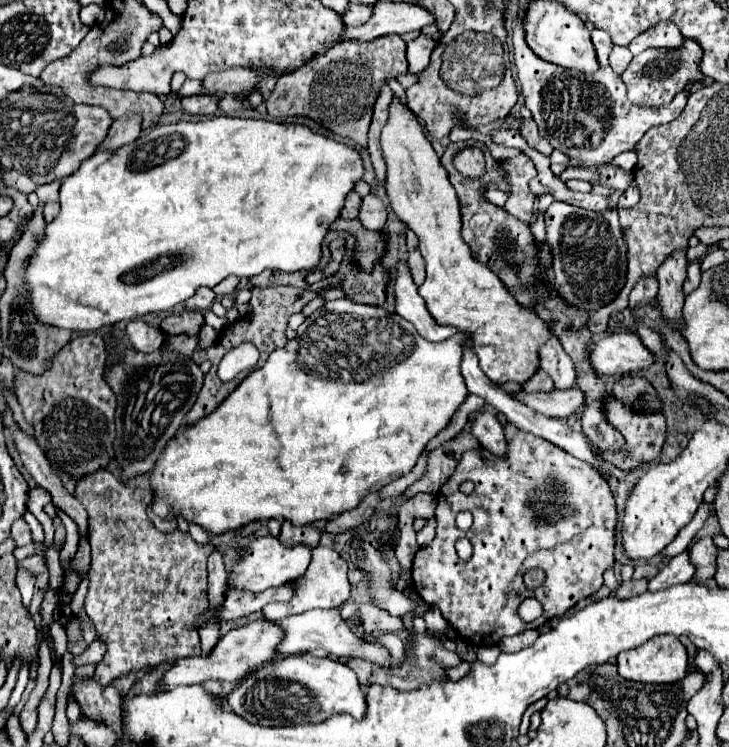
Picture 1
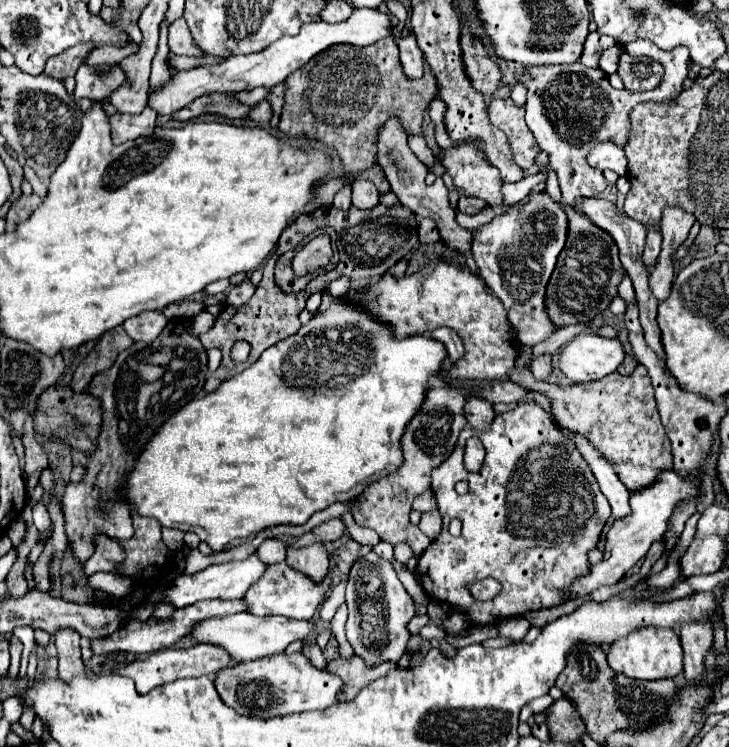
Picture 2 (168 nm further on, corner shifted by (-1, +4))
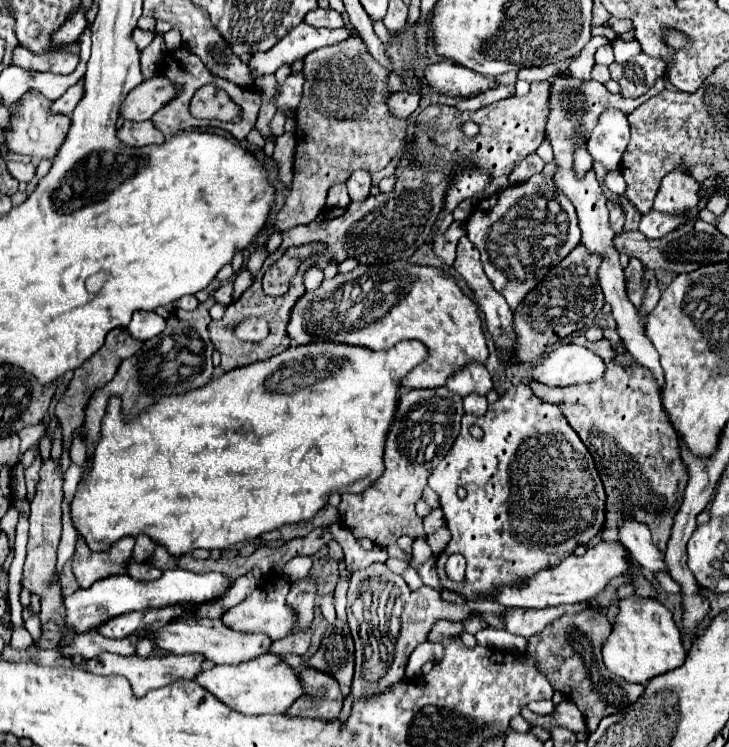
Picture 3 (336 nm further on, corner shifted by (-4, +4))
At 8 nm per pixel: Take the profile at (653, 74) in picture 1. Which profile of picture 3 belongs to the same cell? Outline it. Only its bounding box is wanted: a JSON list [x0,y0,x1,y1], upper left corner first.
[610,54,666,98]

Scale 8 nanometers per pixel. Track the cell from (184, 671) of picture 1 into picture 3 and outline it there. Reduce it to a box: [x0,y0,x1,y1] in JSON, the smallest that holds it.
[84,654,204,698]

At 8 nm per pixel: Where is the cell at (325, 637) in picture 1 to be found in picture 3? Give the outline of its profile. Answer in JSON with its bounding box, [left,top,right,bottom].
[148,618,270,664]

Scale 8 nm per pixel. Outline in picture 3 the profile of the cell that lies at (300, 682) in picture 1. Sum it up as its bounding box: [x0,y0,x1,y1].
[196,654,302,716]

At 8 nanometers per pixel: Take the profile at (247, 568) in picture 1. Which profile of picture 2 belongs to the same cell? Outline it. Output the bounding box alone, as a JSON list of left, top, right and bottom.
[163,550,269,608]

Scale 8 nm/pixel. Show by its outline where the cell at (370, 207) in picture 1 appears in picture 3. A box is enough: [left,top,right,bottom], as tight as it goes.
[346,170,370,202]

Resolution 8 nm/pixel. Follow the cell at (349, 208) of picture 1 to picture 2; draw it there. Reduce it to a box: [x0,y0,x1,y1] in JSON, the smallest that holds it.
[333,186,351,210]

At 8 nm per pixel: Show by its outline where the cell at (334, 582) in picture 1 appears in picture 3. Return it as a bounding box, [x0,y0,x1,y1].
[222,576,296,642]

